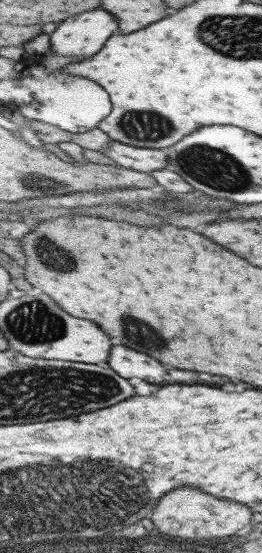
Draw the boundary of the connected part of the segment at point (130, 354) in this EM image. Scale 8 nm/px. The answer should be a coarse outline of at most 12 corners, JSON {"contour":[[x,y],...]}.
{"contour":[[129,347],[111,351],[121,377],[163,383],[167,369],[147,353]]}

